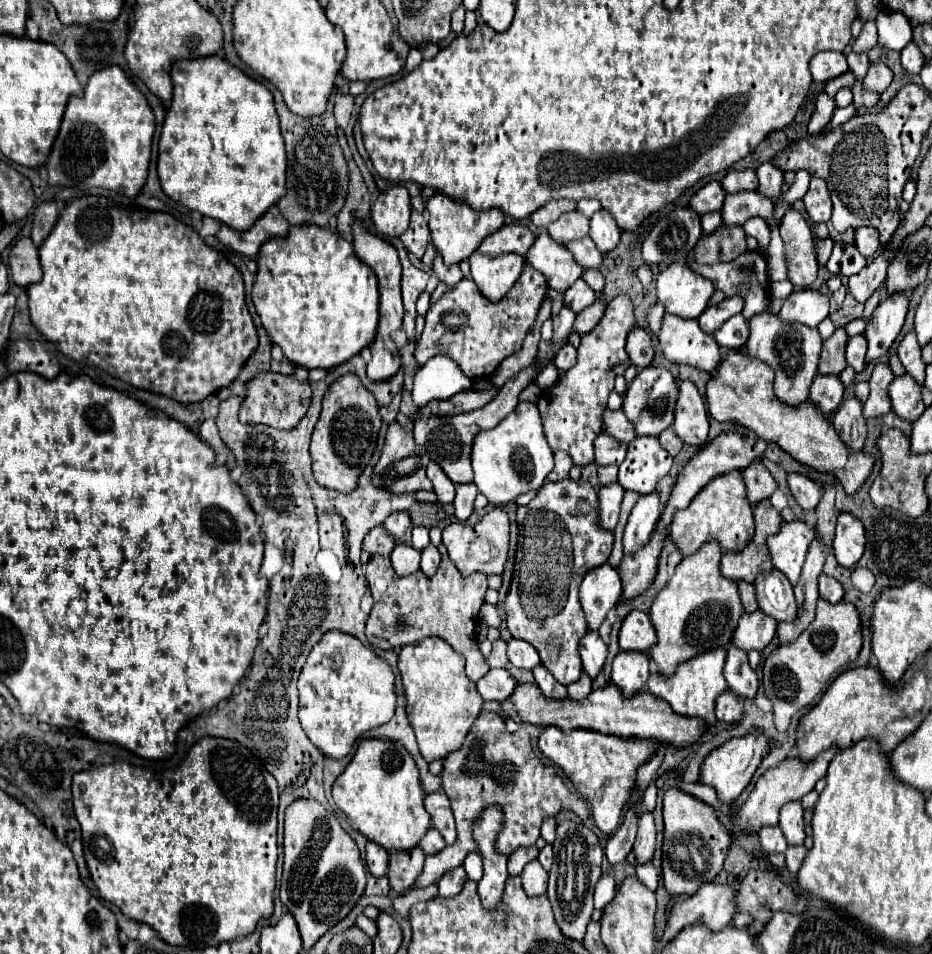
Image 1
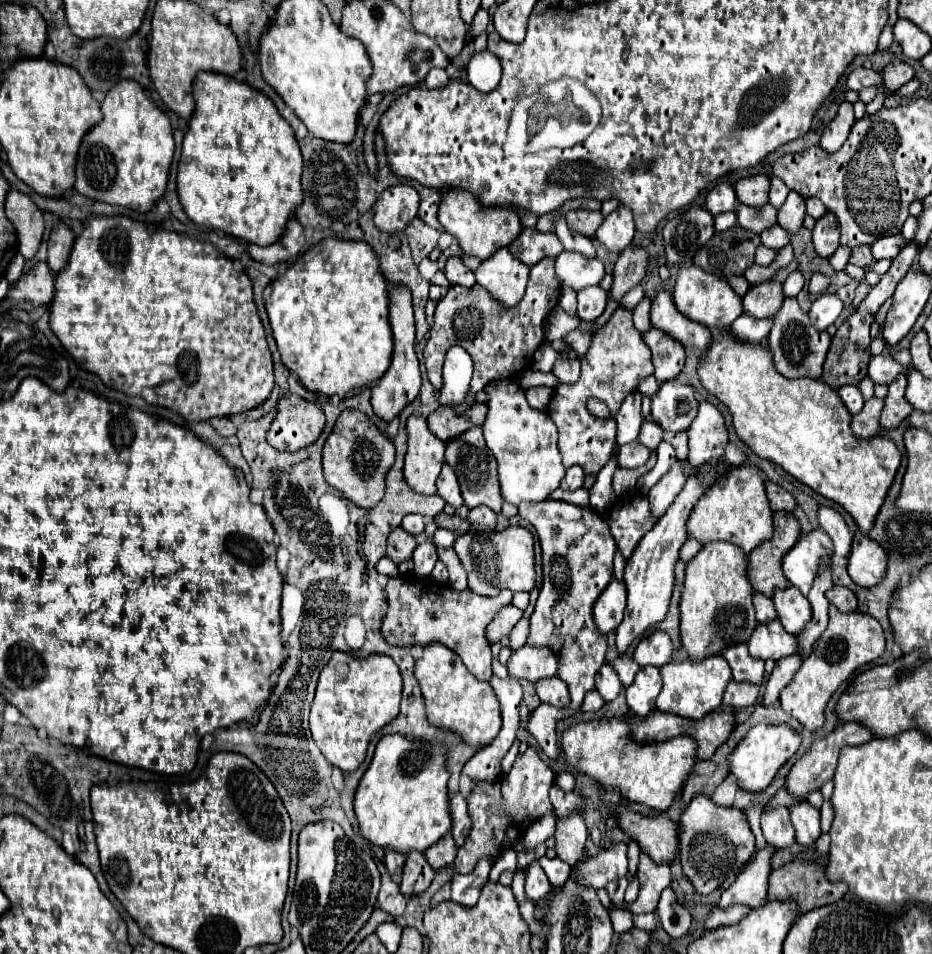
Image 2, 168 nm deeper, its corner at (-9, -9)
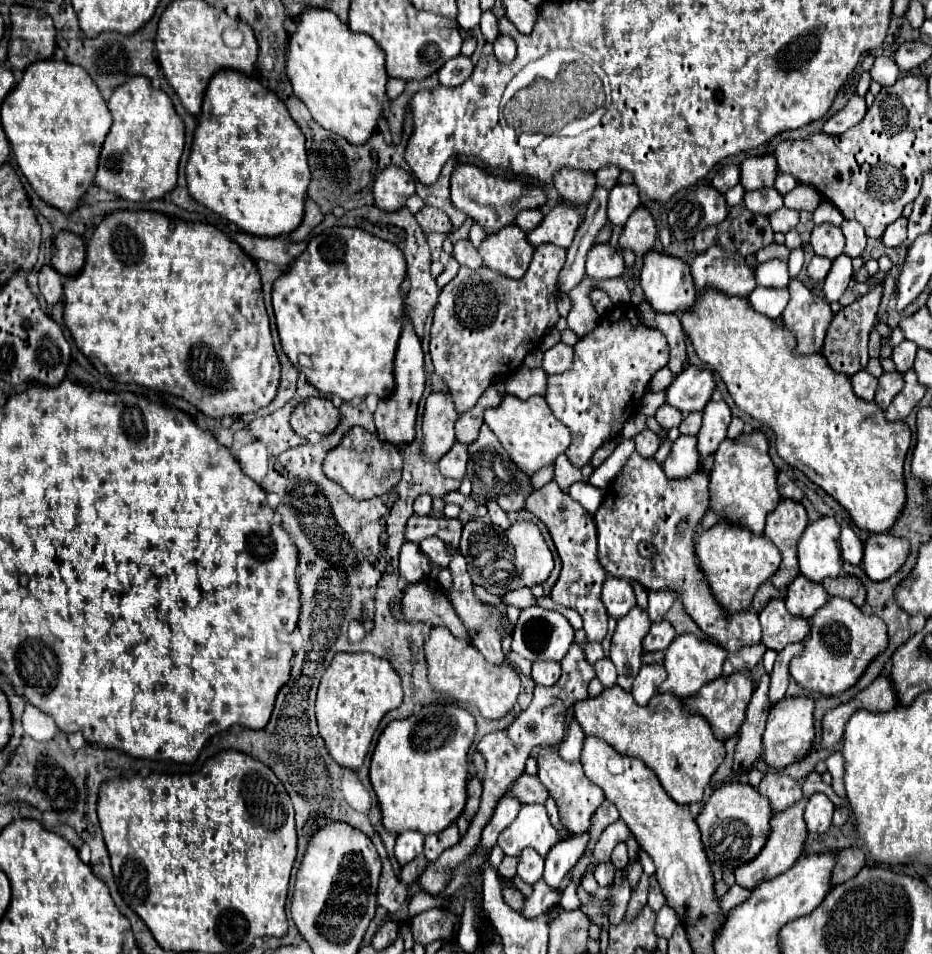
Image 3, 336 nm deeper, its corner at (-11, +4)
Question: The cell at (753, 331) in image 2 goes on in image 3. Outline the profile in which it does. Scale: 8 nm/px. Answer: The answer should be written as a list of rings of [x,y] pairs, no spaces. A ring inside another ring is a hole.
[[[759,286],[747,296],[747,300],[749,300],[753,310],[757,310],[759,314],[765,314],[765,316],[775,320],[785,310],[787,300],[789,300],[789,292],[787,292],[787,288],[775,290],[775,288],[761,288]]]

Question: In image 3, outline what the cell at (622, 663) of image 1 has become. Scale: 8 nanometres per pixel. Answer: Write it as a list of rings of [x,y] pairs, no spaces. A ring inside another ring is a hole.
[[[647,664],[647,666],[641,666],[635,682],[633,682],[633,688],[631,688],[631,694],[635,698],[637,704],[645,704],[649,702],[655,692],[659,690],[661,682],[667,678],[665,674],[665,668],[663,664]]]

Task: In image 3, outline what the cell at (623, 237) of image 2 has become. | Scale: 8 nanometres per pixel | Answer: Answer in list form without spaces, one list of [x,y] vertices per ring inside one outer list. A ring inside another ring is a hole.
[[[617,184],[609,192],[609,204],[607,204],[607,220],[625,226],[629,216],[639,208],[639,194],[633,184]]]

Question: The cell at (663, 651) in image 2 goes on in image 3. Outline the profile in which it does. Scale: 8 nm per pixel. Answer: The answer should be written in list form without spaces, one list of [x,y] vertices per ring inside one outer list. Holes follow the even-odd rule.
[[[657,620],[653,622],[651,630],[647,632],[647,636],[643,638],[643,650],[645,652],[659,652],[659,650],[665,650],[673,638],[675,638],[675,630],[673,626],[667,622],[667,620]]]

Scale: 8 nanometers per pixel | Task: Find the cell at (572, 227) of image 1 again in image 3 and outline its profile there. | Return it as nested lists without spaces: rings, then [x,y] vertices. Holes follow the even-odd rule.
[[[563,168],[561,172],[557,172],[555,190],[561,194],[563,202],[567,202],[571,206],[589,204],[595,188],[597,186],[595,186],[593,174],[585,174],[581,170],[573,170],[573,168]]]

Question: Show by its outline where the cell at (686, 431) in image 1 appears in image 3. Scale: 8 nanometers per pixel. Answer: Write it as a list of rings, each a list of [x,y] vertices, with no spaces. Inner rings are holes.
[[[709,400],[703,410],[703,424],[697,434],[697,450],[699,456],[705,458],[705,454],[713,454],[717,446],[727,438],[727,426],[731,422],[731,410],[729,406],[719,400]]]

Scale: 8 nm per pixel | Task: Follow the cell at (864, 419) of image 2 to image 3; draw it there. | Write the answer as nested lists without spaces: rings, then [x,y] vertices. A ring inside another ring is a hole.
[[[899,372],[883,374],[879,378],[879,386],[877,386],[877,392],[875,392],[875,404],[885,410],[891,404],[893,396],[901,390],[901,386],[903,386],[903,376]]]

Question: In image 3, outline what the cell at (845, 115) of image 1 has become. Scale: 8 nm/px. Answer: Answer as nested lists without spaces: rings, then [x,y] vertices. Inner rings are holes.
[[[877,56],[873,68],[869,70],[869,74],[871,74],[871,80],[879,82],[883,88],[893,86],[897,82],[897,78],[901,76],[901,72],[899,72],[897,64],[893,62],[893,58],[887,58],[887,56]]]

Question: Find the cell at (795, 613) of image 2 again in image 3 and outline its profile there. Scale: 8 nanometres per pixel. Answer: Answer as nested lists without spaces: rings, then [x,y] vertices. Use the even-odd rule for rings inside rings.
[[[801,574],[787,584],[785,606],[793,616],[811,618],[827,600],[829,594],[825,594],[825,588],[819,582],[811,582]]]

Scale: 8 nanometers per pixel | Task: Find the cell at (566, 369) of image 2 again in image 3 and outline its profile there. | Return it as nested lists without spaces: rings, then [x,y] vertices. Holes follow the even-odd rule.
[[[555,344],[553,348],[549,348],[543,356],[543,370],[547,370],[547,374],[563,374],[567,370],[571,370],[573,366],[573,348],[567,344]]]

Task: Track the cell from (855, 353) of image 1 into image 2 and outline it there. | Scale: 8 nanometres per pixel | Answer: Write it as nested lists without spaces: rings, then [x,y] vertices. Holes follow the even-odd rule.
[[[883,353],[879,357],[873,357],[869,363],[869,377],[875,383],[893,383],[897,379],[899,373],[907,375],[911,371],[911,363],[909,365],[901,365],[899,361],[895,361],[891,355]]]

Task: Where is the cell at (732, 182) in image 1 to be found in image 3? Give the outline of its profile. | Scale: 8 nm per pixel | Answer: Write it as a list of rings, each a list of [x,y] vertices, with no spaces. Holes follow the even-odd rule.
[[[765,154],[759,158],[747,158],[741,164],[741,186],[747,192],[773,186],[775,176],[777,176],[777,164],[775,164],[773,154]]]

